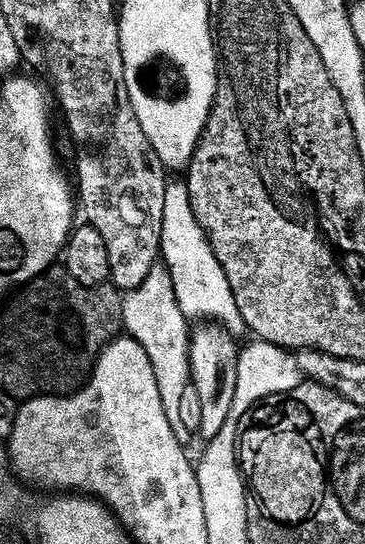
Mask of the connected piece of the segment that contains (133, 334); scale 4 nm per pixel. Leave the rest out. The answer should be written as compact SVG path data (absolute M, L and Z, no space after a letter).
M155 263L149 270L149 275L145 276L145 280L137 288L124 293L122 318L123 328L128 337L137 340L145 350L146 356L149 357L149 362L153 367L153 376L157 377L157 390L160 393L170 426L176 433L182 433L184 429L178 405L181 404L182 393L190 385L189 341L191 328L189 320L177 304L171 276L163 263Z

